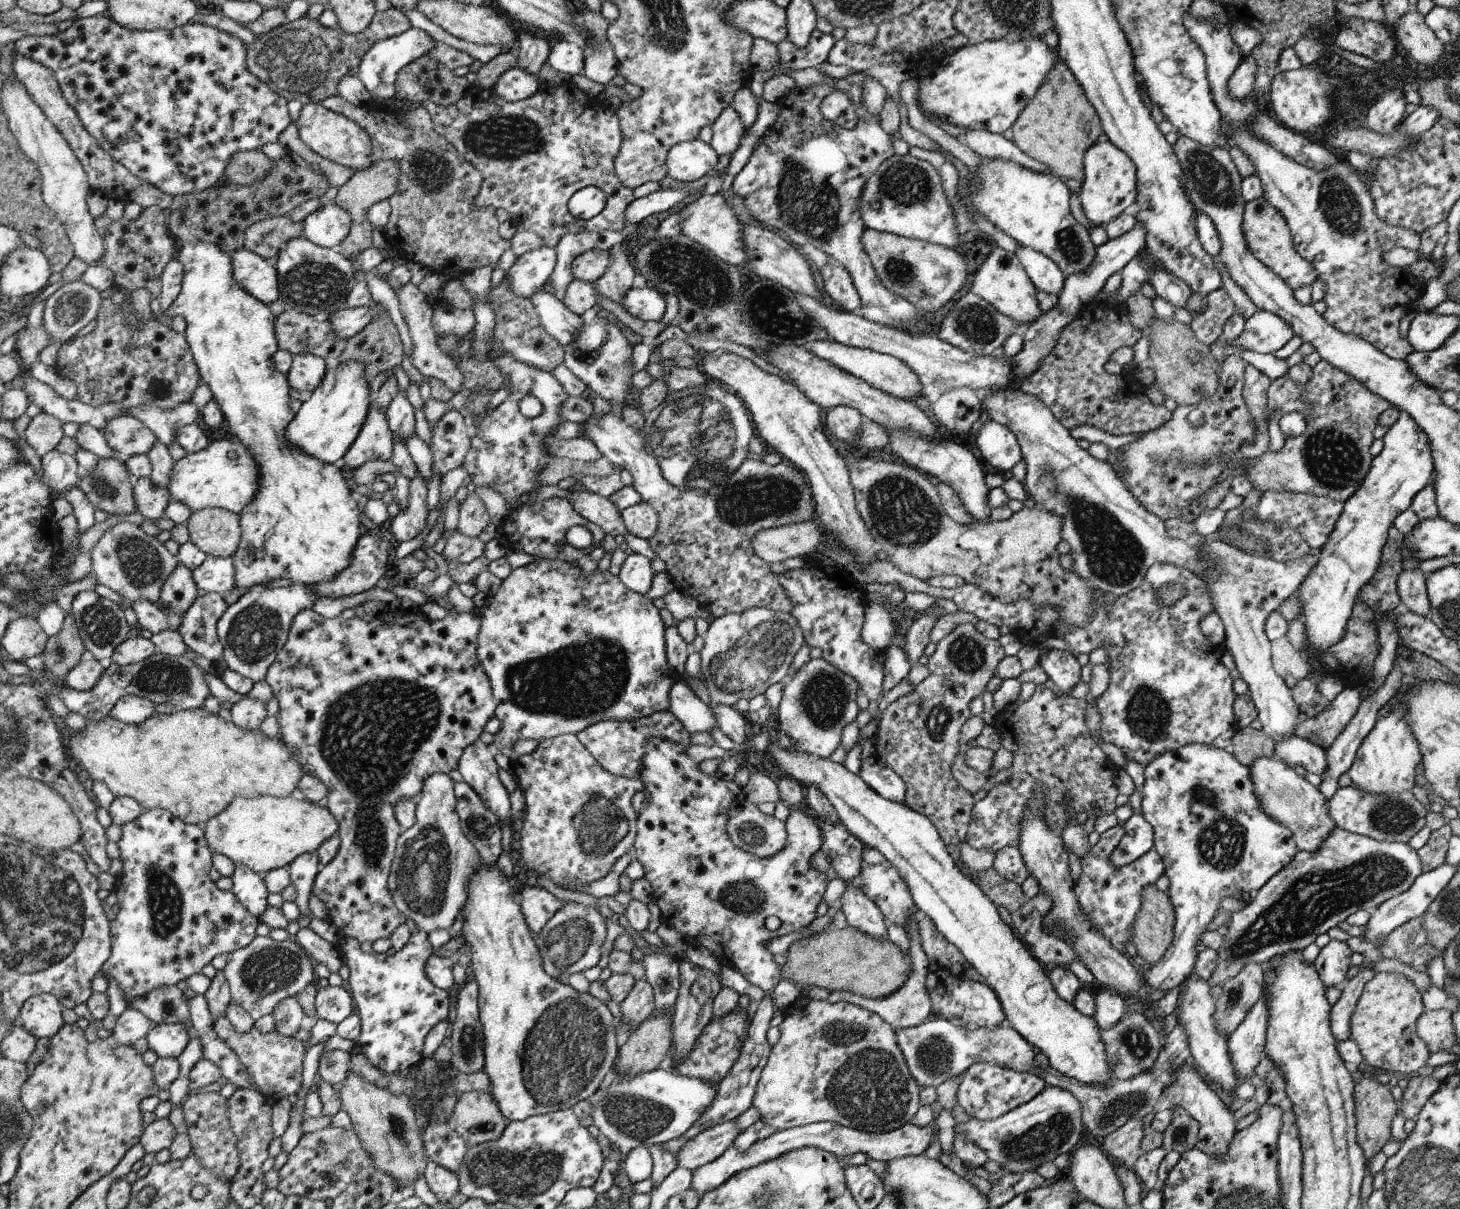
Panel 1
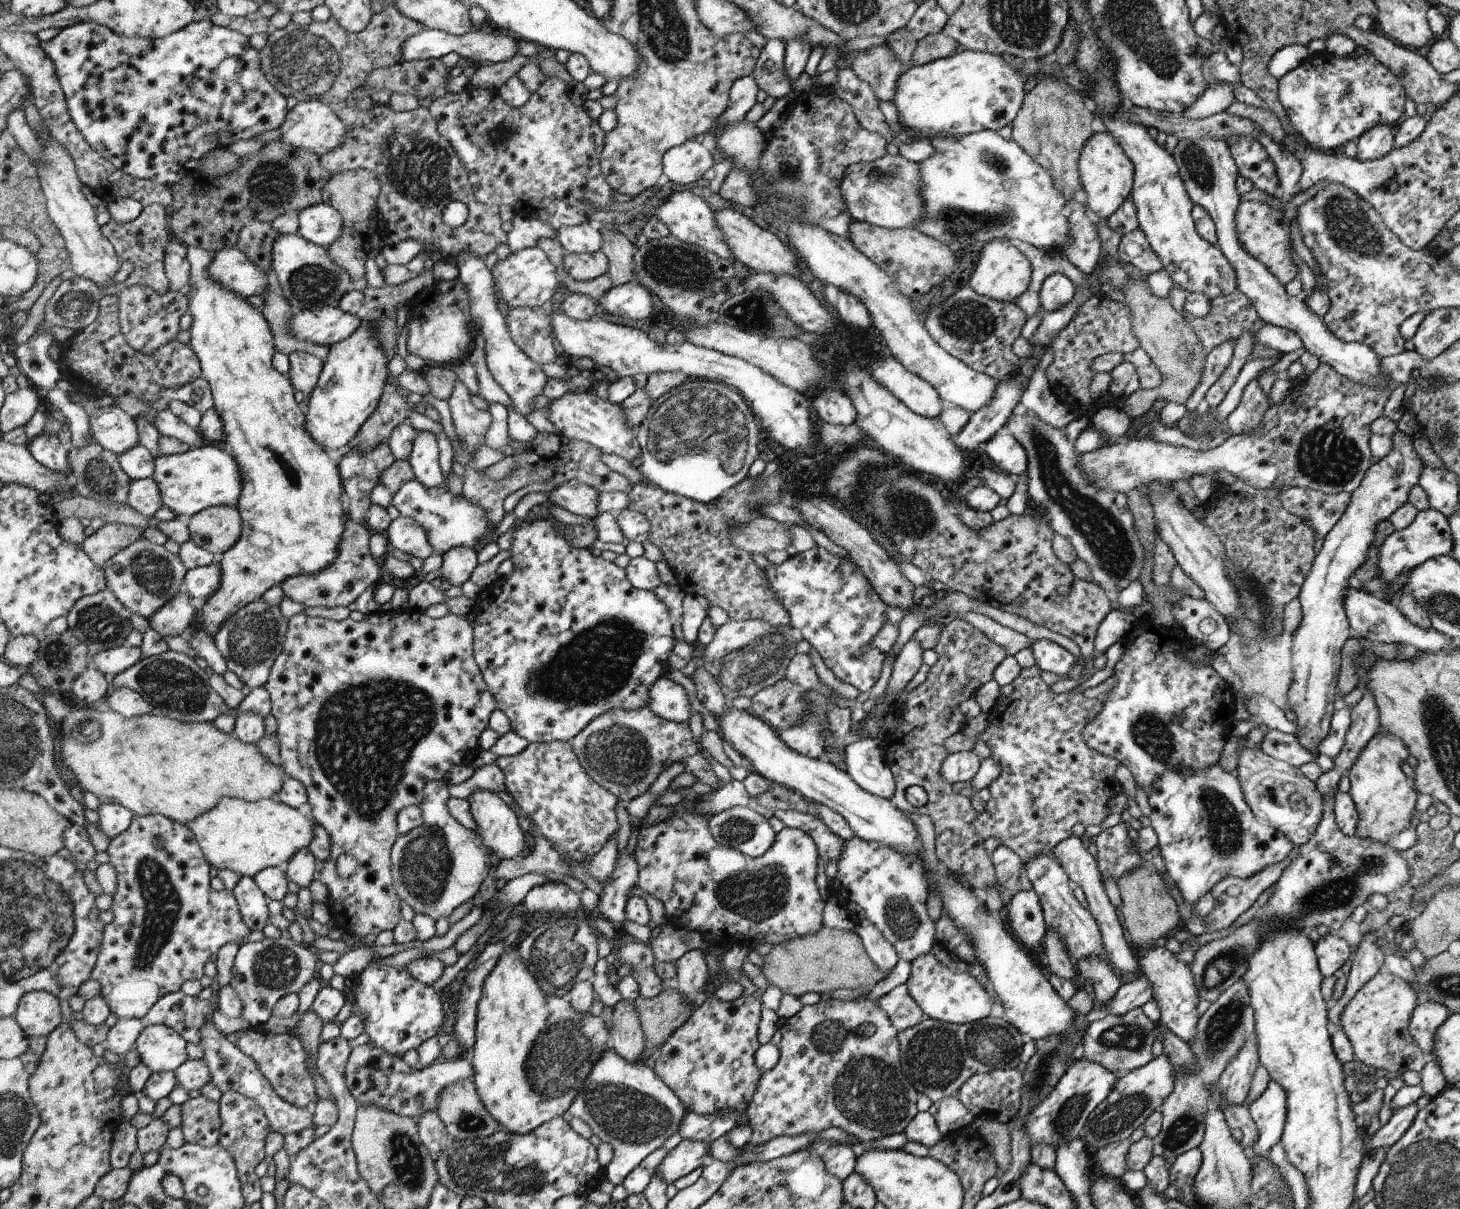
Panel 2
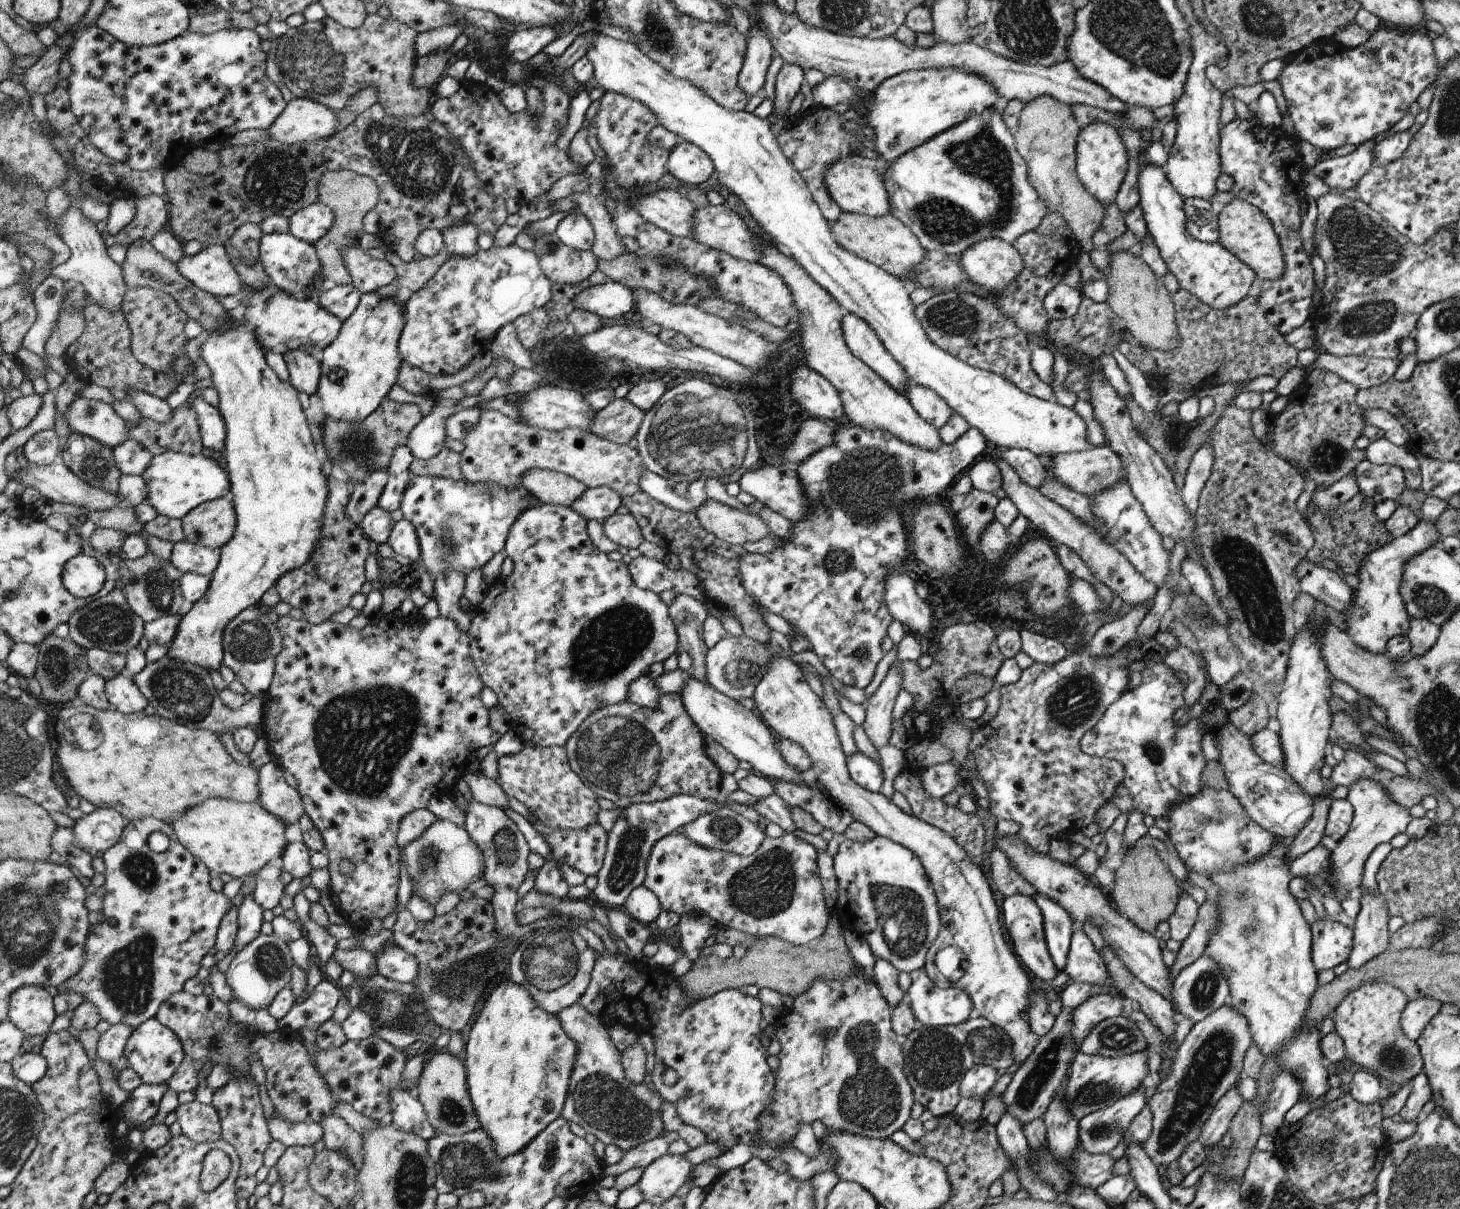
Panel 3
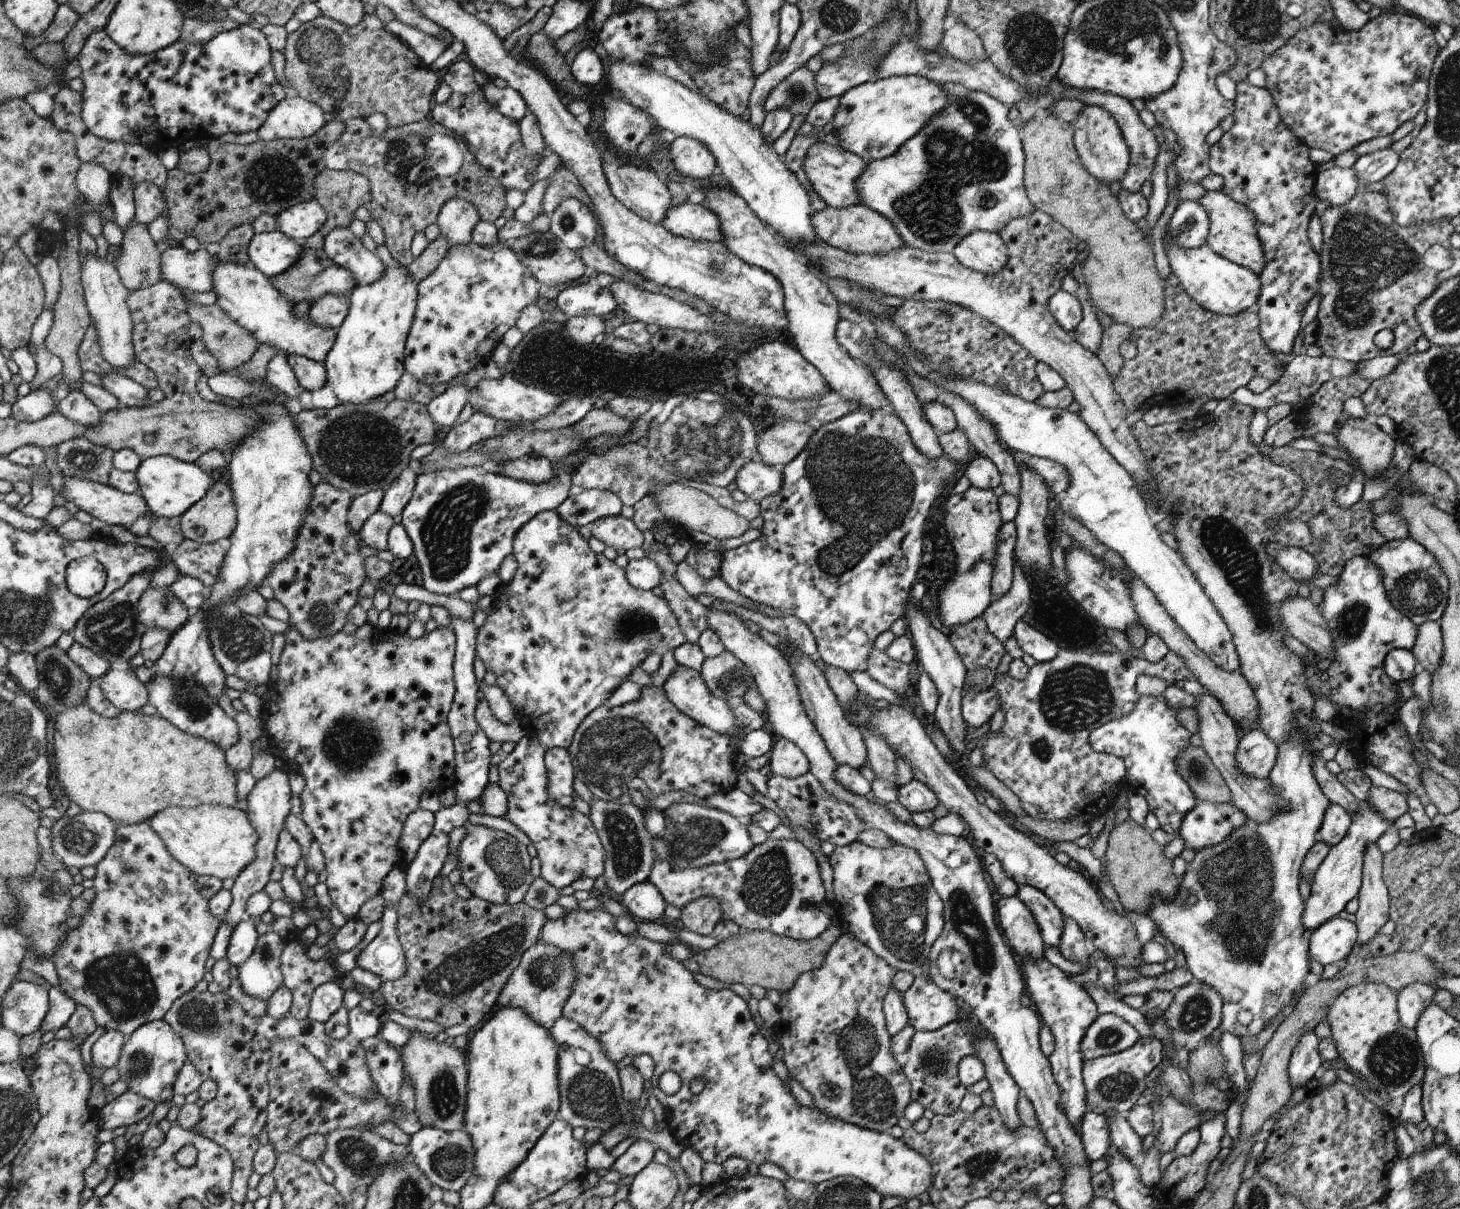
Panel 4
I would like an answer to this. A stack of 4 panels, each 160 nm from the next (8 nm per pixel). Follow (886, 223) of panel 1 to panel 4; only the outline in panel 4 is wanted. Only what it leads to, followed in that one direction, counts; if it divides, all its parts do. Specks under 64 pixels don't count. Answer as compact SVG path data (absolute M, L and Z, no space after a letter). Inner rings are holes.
M820 141L810 150L804 160L804 170L809 178L810 186L813 187L820 198L827 206L834 208L852 206L854 203L861 203L862 197L856 188L856 180L866 171L866 162L862 157L840 148L838 145L830 145Z

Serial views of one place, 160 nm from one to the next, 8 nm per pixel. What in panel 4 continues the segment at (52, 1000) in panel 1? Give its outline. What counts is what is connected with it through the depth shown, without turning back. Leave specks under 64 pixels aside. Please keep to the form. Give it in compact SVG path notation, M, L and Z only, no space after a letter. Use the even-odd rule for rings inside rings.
M32 982L12 983L1 1002L2 1027L20 1036L40 1029L48 1012L48 991Z

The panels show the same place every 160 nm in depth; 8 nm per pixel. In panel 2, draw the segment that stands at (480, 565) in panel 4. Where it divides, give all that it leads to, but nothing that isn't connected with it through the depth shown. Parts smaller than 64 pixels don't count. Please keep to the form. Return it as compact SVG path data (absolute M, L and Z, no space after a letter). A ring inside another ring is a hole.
M415 478L405 482L394 494L391 502L402 517L412 517L423 525L433 552L442 556L456 547L474 549L497 542L494 526L487 512L469 501L463 494L456 495L444 486L428 487Z

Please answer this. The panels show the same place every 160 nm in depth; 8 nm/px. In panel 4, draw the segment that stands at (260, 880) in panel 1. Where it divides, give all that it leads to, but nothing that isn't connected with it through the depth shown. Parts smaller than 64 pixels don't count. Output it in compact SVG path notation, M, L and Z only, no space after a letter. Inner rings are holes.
M243 918L234 928L227 948L227 959L232 966L241 965L255 951L259 940L256 925L250 918Z

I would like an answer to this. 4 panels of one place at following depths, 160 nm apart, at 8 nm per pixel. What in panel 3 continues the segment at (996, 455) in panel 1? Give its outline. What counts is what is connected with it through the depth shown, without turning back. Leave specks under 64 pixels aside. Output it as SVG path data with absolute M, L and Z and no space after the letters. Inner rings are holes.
M1008 449L1001 458L1012 466L1028 486L1038 489L1045 481L1044 459L1028 449Z

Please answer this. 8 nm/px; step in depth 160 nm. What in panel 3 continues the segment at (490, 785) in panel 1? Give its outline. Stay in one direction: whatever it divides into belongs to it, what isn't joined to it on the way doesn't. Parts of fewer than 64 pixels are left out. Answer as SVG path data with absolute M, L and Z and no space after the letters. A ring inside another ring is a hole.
M466 791L461 792L459 799L466 800L467 804L463 827L483 854L484 870L480 884L486 884L494 890L491 903L494 905L496 928L501 939L514 939L519 942L520 936L528 932L528 927L520 925L516 920L516 911L520 907L518 888L528 874L527 858L531 849L508 811L480 804Z

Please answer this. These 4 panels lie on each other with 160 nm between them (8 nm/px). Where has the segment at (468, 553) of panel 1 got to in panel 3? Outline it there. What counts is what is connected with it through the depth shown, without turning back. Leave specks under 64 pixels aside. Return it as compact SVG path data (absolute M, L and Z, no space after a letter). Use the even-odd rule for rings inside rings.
M454 571L439 574L433 588L434 599L439 606L439 614L448 617L466 634L471 627L472 613L464 612L460 606L466 575Z

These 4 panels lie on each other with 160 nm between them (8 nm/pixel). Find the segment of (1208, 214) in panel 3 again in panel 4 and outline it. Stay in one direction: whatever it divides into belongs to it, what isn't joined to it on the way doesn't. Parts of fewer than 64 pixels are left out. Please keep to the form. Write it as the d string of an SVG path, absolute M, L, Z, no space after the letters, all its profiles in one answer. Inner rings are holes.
M1198 201L1181 202L1168 222L1169 238L1183 249L1197 249L1206 245L1209 233L1207 212Z

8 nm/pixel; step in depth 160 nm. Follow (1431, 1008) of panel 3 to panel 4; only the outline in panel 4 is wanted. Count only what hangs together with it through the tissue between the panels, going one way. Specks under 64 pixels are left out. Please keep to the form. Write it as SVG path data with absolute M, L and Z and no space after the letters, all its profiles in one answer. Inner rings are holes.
M1423 982L1406 985L1397 994L1397 1011L1399 1019L1406 1029L1414 1029L1421 1012L1432 1004L1435 993L1434 986Z

